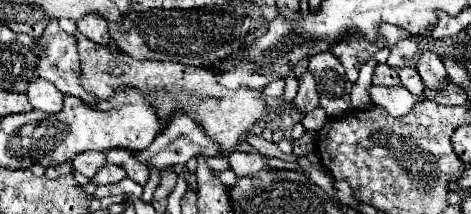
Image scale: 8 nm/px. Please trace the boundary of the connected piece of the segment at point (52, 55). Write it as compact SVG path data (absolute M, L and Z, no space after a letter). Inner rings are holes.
M52 20L40 42L44 42L44 54L38 62L38 76L52 82L64 96L76 96L86 104L98 104L100 98L90 94L80 84L80 62L76 50L76 38L66 34L58 20Z

